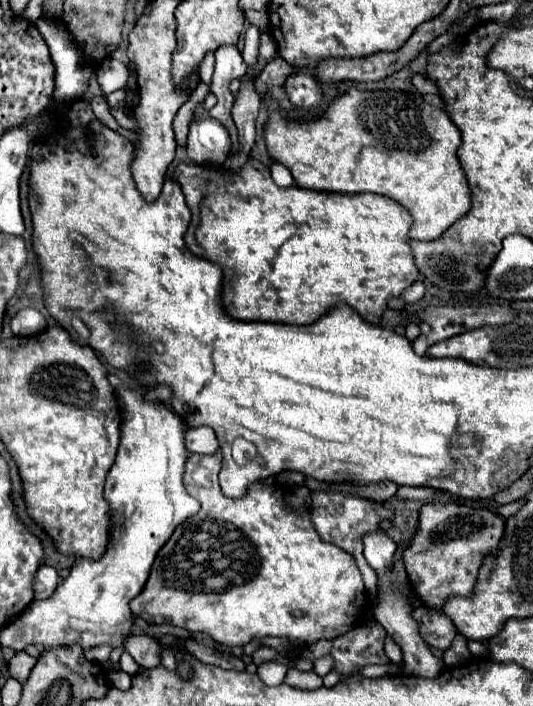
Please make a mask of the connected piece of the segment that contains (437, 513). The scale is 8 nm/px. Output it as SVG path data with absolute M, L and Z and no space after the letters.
M439 500L425 504L421 508L417 536L403 552L403 564L415 594L435 610L443 608L445 600L453 594L469 596L475 588L483 556L497 548L503 530L505 520L487 508Z

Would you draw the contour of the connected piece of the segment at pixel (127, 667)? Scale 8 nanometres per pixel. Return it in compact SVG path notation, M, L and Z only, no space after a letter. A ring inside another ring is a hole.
M123 652L123 654L121 654L119 666L121 666L121 670L123 670L123 672L127 672L129 676L135 676L135 674L139 672L137 662L135 662L135 660L133 660L133 656L131 656L131 654L127 654L127 652Z

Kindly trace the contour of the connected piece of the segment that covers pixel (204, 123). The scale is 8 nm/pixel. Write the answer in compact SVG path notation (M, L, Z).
M207 118L191 124L187 154L193 160L193 164L201 166L223 164L229 156L229 148L231 148L231 138L221 122Z

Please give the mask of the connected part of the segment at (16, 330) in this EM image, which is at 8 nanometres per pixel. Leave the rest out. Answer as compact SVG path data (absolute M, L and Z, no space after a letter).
M21 308L11 318L11 330L15 336L35 336L37 332L43 332L47 328L45 318L41 312L33 308Z

